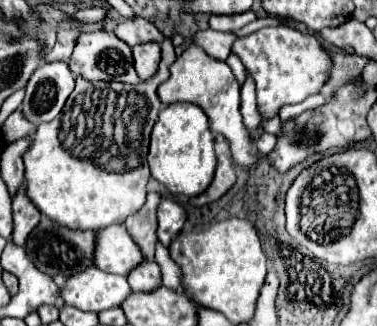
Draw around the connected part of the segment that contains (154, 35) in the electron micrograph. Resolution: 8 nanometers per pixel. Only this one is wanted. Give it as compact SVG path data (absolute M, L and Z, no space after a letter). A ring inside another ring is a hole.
M133 18L133 20L125 20L125 22L117 24L115 34L129 46L137 46L143 42L161 44L165 40L165 36L157 30L157 26L145 18Z

